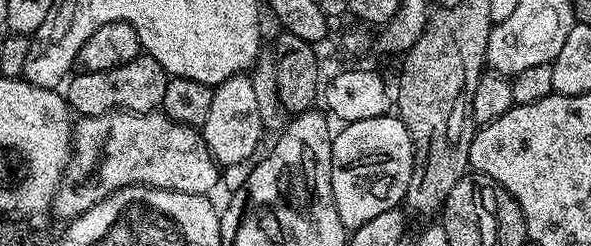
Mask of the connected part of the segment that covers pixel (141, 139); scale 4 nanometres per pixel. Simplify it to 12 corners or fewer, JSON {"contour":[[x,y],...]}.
{"contour":[[163,112],[82,117],[52,215],[131,184],[206,195],[204,135]]}

